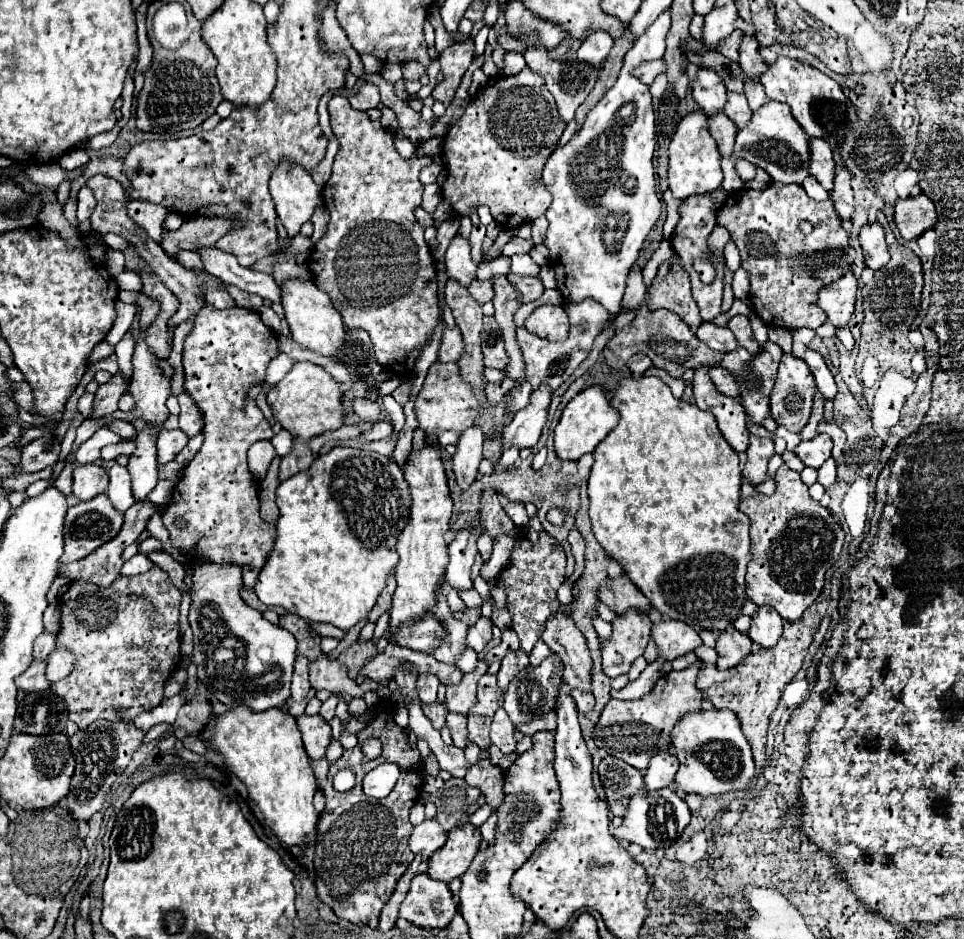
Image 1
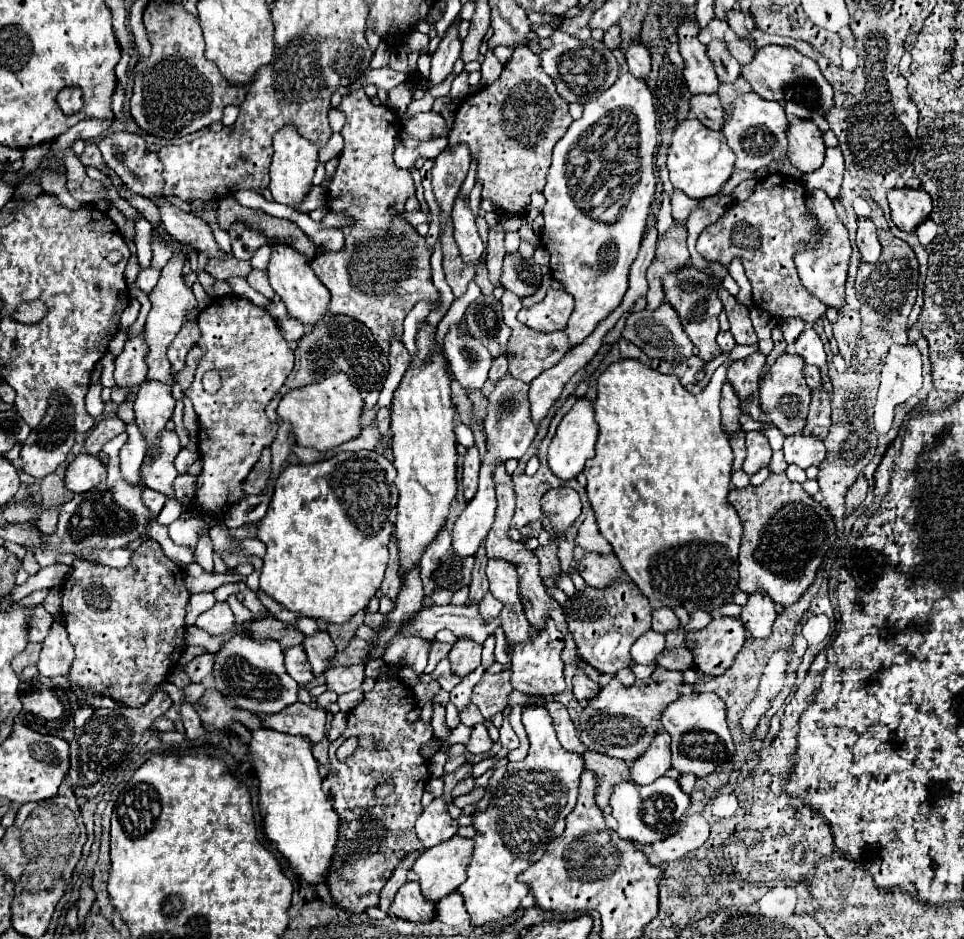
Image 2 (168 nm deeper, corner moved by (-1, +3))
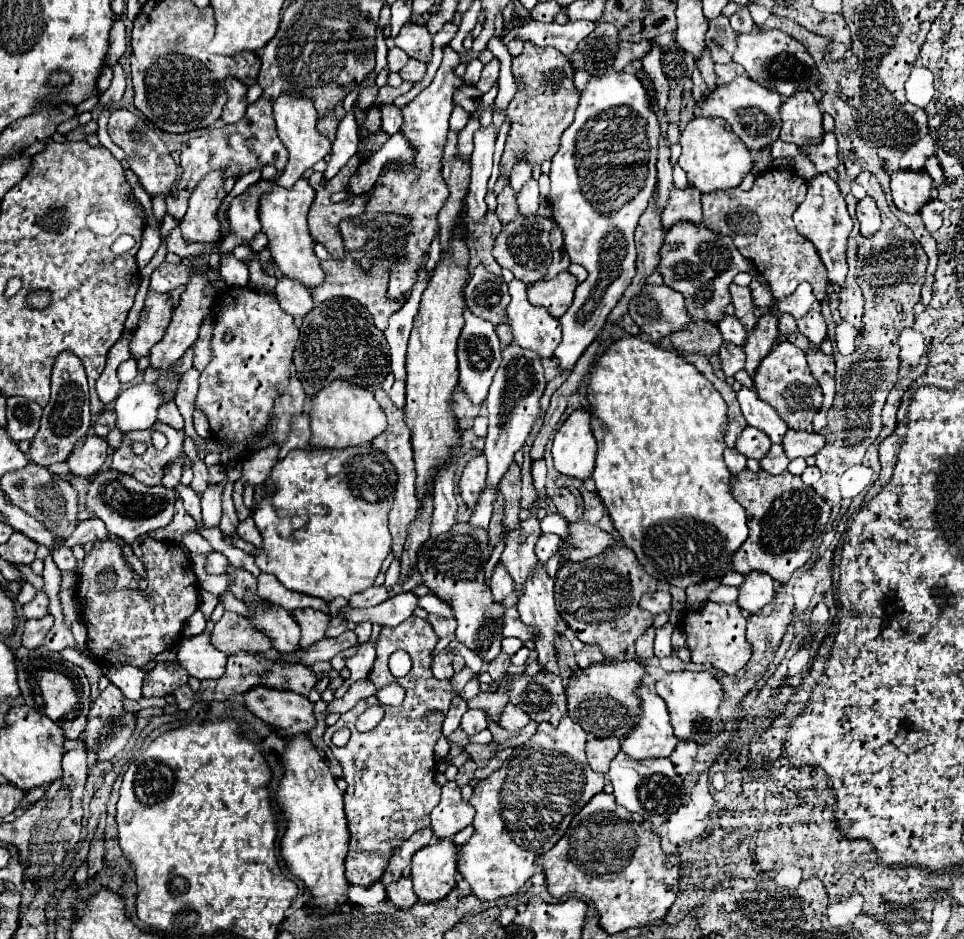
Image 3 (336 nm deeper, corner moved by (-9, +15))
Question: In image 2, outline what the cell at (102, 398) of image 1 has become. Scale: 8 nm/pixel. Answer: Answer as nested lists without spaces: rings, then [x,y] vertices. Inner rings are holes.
[[[143,332],[125,342],[123,352],[115,358],[115,380],[119,388],[139,386],[147,378],[147,344]]]

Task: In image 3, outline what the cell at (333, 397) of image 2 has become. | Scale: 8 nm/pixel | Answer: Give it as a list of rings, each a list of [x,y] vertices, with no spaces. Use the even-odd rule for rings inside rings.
[[[333,380],[327,388],[311,396],[311,444],[321,448],[347,448],[371,442],[387,428],[385,412],[375,402],[375,396],[367,388],[359,388],[349,380]]]

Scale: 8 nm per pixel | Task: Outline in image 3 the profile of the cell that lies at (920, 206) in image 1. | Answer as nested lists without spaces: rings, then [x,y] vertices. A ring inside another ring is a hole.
[[[897,170],[891,174],[891,194],[899,210],[917,214],[931,200],[933,180],[925,170]]]

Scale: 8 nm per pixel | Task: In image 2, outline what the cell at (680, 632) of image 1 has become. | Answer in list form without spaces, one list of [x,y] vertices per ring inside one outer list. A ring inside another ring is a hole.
[[[659,606],[659,608],[653,610],[653,626],[651,626],[651,628],[653,628],[655,632],[665,634],[665,632],[669,632],[669,630],[679,628],[679,620],[677,620],[677,616],[673,614],[671,608]]]

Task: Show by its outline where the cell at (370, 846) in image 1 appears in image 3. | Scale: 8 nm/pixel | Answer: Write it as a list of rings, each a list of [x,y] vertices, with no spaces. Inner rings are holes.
[[[411,616],[395,628],[383,628],[377,642],[377,660],[369,672],[369,680],[377,690],[397,682],[405,690],[405,700],[399,706],[383,706],[385,718],[369,732],[357,732],[355,720],[369,706],[379,704],[377,696],[369,696],[357,702],[349,712],[345,712],[335,726],[325,730],[325,742],[333,750],[335,758],[343,768],[343,778],[347,782],[345,790],[345,812],[349,822],[349,854],[345,858],[345,876],[349,884],[371,886],[381,880],[391,852],[403,844],[417,830],[429,826],[429,812],[439,804],[441,786],[435,782],[435,754],[433,746],[441,738],[441,724],[447,716],[453,688],[449,680],[437,680],[431,674],[431,652],[437,644],[437,636],[427,620]],[[395,650],[409,652],[413,660],[413,670],[405,678],[393,678],[387,660]],[[339,728],[351,730],[351,740],[347,746],[337,748],[331,744],[331,736]]]

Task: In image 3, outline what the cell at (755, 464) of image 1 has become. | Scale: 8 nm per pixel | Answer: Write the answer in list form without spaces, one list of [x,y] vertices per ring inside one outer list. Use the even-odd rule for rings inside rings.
[[[747,426],[741,436],[737,438],[737,444],[735,448],[747,456],[747,458],[753,458],[753,460],[761,460],[763,456],[767,456],[769,448],[771,448],[771,440],[769,436],[763,432],[763,430],[757,430],[753,426]]]

